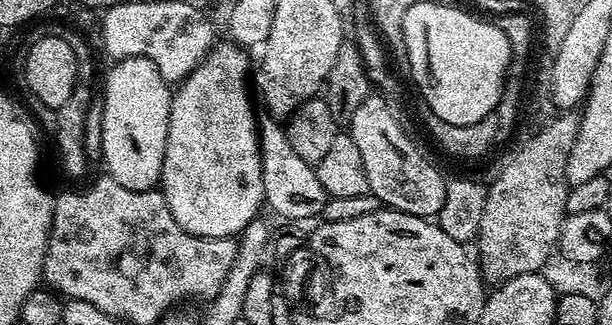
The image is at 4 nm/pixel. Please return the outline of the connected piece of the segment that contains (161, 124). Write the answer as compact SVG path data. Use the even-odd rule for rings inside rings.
M127 57L113 66L104 81L104 118L100 121L107 176L118 179L130 191L157 188L164 166L173 90L150 59Z

